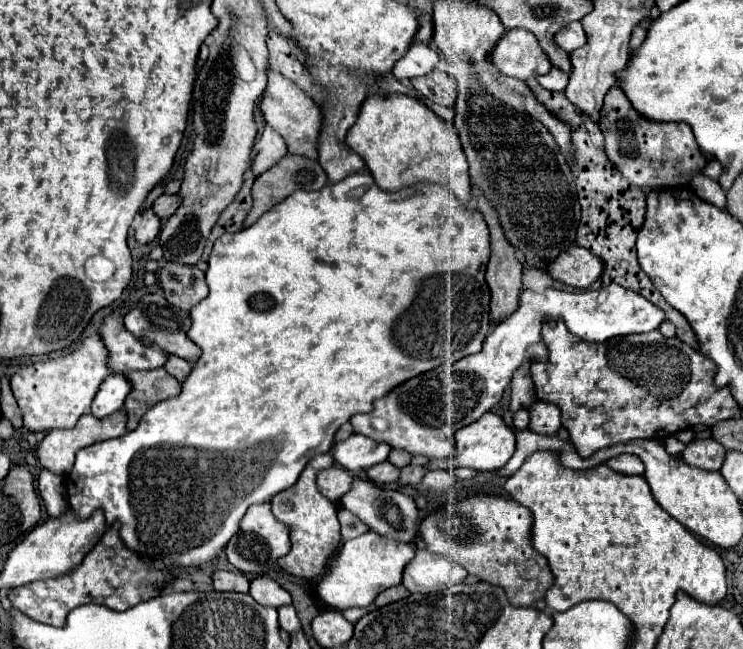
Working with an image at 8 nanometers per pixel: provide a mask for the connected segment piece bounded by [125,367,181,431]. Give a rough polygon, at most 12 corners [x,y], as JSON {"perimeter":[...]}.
{"perimeter":[[163,367],[131,371],[127,431],[151,405],[179,395],[179,381]]}

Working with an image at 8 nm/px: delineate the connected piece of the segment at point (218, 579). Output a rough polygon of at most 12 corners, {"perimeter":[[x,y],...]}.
{"perimeter":[[215,571],[215,591],[249,591],[249,579],[239,571]]}

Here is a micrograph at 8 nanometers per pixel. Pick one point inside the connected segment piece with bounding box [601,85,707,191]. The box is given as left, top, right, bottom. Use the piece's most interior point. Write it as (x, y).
(650, 155)

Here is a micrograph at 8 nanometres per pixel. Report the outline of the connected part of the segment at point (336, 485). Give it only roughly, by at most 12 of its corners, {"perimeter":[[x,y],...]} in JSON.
{"perimeter":[[333,465],[319,471],[317,489],[337,503],[351,489],[353,477]]}

